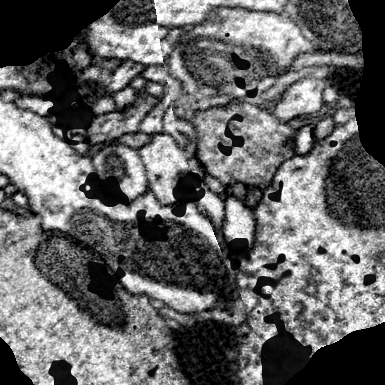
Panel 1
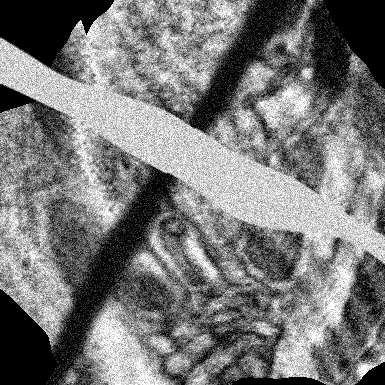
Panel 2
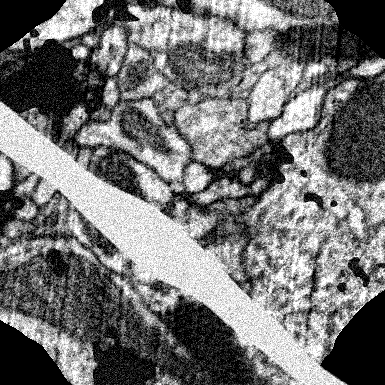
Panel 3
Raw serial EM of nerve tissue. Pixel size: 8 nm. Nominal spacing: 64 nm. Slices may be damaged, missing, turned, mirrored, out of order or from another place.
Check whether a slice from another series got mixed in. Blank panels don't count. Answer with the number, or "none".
none

